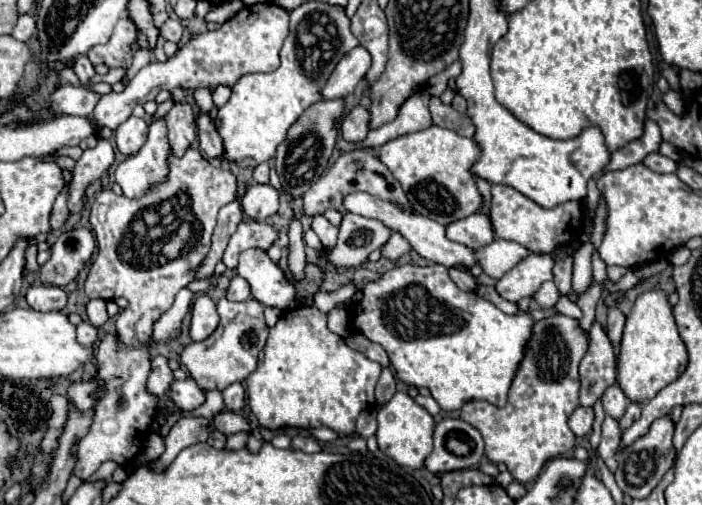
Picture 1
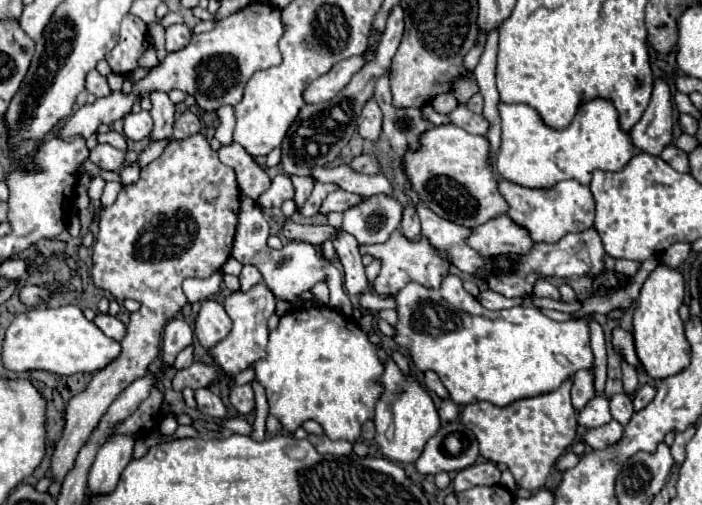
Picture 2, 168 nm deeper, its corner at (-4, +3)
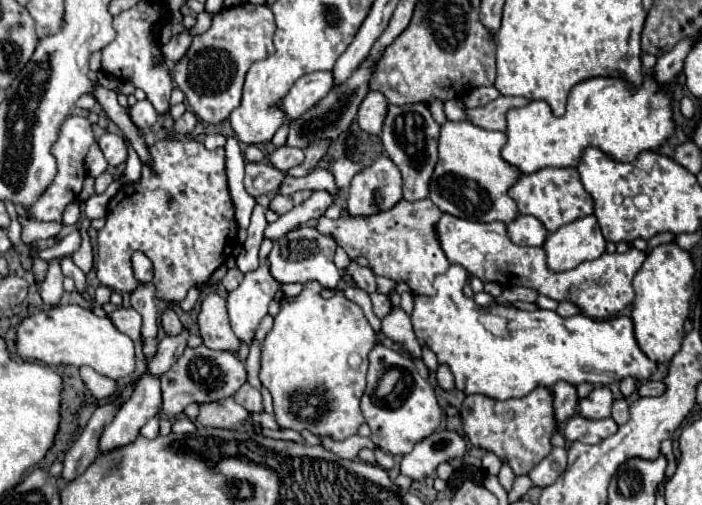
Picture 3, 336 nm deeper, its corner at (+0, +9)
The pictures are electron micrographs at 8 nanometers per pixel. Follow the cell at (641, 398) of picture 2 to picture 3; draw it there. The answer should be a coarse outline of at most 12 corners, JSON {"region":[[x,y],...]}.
{"region":[[648,380],[638,388],[640,396],[660,396],[664,384]]}

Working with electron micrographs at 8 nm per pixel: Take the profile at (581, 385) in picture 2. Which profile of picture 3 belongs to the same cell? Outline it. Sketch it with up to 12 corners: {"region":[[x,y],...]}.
{"region":[[564,380],[552,386],[558,424],[576,414],[578,392]]}

